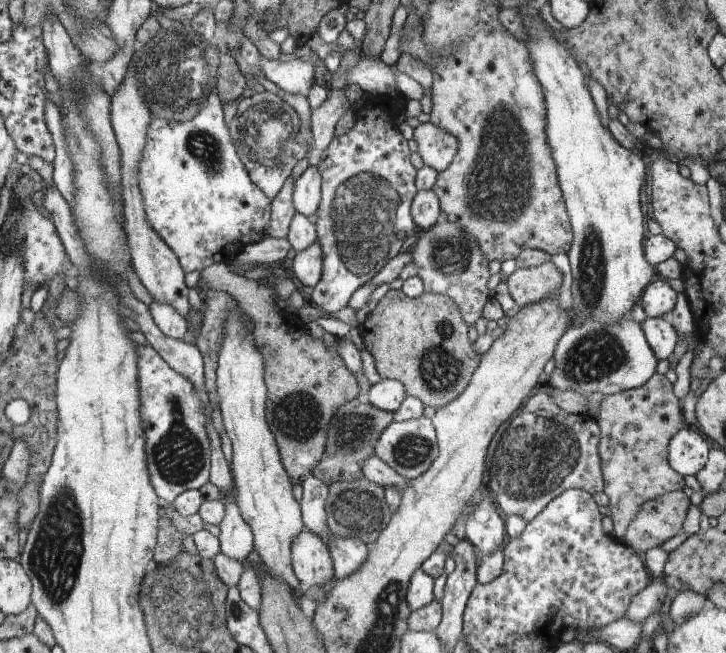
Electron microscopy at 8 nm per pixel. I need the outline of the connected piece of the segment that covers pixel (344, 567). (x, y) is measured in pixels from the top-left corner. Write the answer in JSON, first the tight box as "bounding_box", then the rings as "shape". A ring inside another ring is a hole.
{"bounding_box":[328,531,369,580],"shape":[[[330,531],[328,540],[329,550],[332,552],[334,578],[342,580],[354,574],[360,566],[364,565],[369,557],[366,542],[357,538],[338,538]]]}

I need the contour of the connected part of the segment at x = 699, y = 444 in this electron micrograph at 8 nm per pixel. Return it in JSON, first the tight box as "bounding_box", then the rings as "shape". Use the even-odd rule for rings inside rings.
{"bounding_box":[669,428,708,476],"shape":[[[690,428],[681,429],[669,442],[669,464],[678,474],[694,476],[708,464],[708,442]]]}

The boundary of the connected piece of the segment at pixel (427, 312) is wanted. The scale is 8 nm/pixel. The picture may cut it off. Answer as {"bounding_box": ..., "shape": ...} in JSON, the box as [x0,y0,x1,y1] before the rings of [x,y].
{"bounding_box":[359,289,482,409],"shape":[[[390,289],[359,329],[364,346],[372,354],[376,370],[383,379],[399,380],[404,384],[407,397],[418,398],[425,406],[441,409],[465,392],[481,364],[482,355],[472,348],[466,323],[461,308],[449,296],[425,292],[418,298],[410,298],[402,290]]]}

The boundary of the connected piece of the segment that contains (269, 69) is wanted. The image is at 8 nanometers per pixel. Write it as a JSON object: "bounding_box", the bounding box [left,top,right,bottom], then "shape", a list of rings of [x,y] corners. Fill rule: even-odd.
{"bounding_box":[260,51,318,96],"shape":[[[312,51],[312,60],[300,60],[296,57],[294,60],[281,61],[280,59],[268,60],[260,56],[260,68],[264,76],[284,92],[308,96],[310,88],[315,83],[314,62],[318,58],[314,51]]]}

